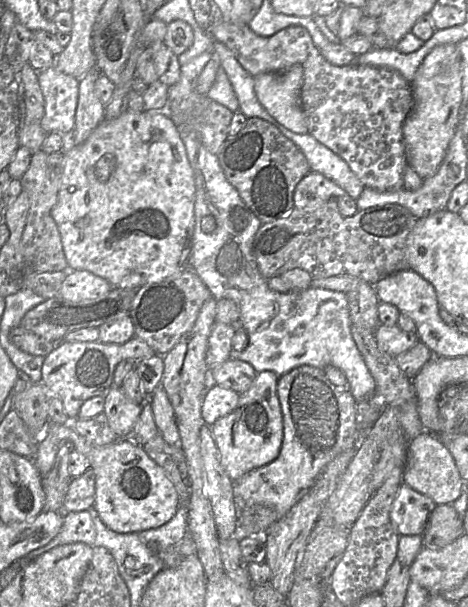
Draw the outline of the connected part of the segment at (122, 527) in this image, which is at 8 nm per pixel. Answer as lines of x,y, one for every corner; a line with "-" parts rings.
46,423
46,430
60,443
69,444
70,447
83,454
90,463
90,468
95,474
95,500
93,508
101,521
110,530
116,533
135,533
156,529
169,522
181,506
181,500
170,478
143,450
134,443
132,436
119,439
115,443
106,446
96,446
79,435
72,426

